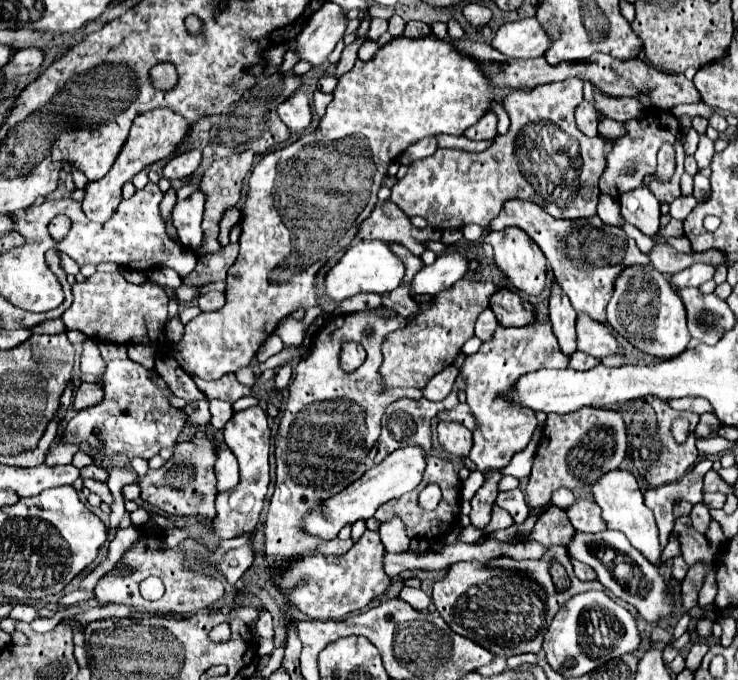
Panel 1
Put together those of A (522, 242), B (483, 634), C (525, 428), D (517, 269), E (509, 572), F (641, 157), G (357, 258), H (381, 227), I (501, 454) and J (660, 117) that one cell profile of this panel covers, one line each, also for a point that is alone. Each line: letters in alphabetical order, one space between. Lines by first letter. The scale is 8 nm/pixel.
A D
B E
C I
F J
G
H

